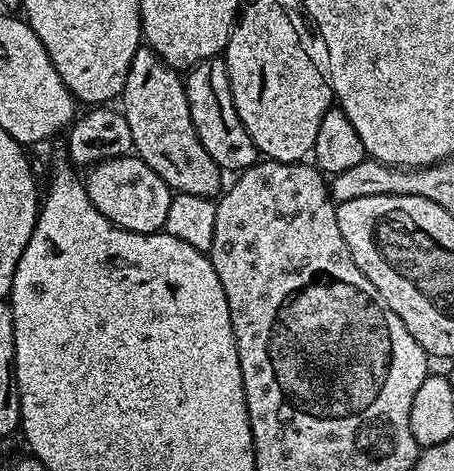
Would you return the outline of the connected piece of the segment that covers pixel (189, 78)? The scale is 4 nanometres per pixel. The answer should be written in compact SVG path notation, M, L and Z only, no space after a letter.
M213 56L210 60L201 60L185 73L184 85L188 108L191 110L192 125L200 142L212 156L212 161L222 170L227 173L234 172L233 174L241 174L247 168L259 163L259 150L252 142L248 130L244 130L244 122L240 122L240 114L236 114L236 102L232 102L225 59L222 56Z

